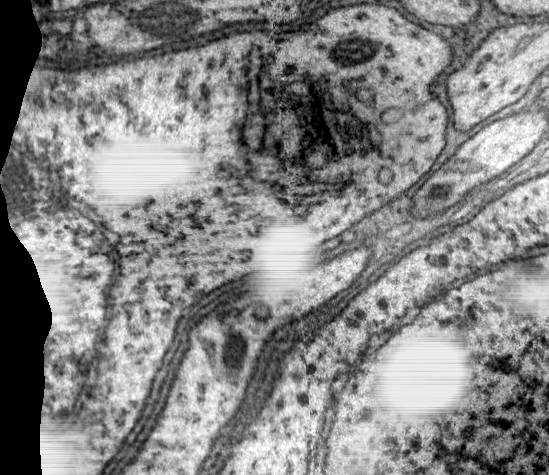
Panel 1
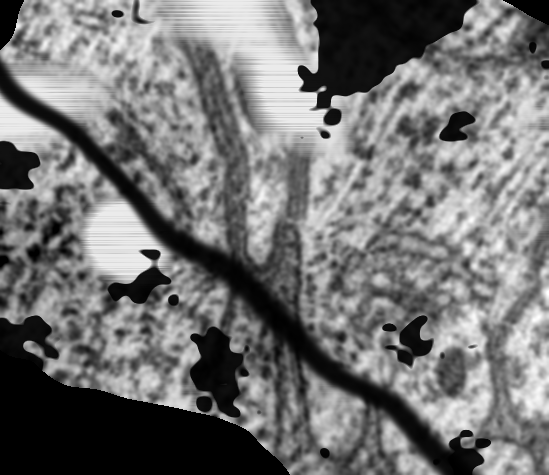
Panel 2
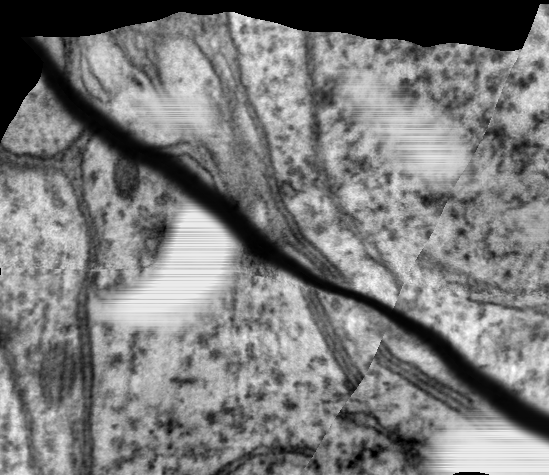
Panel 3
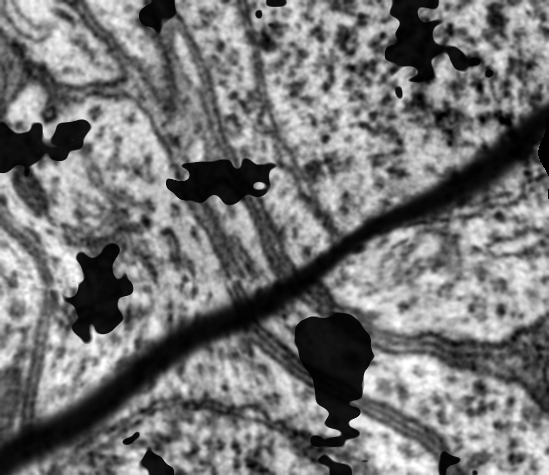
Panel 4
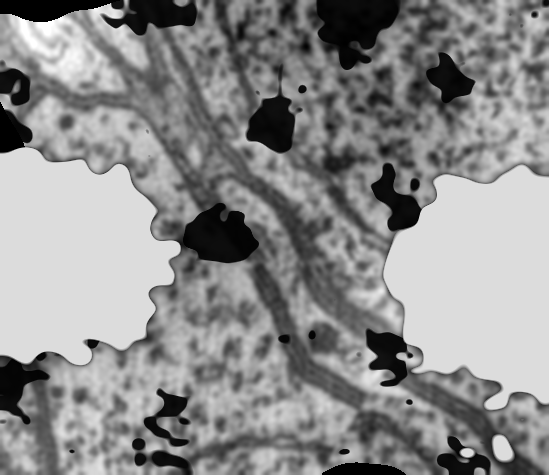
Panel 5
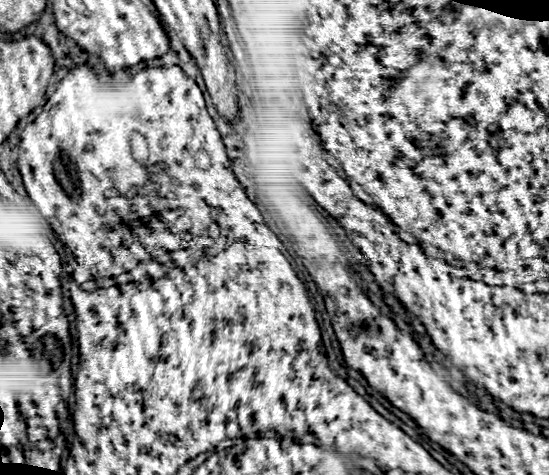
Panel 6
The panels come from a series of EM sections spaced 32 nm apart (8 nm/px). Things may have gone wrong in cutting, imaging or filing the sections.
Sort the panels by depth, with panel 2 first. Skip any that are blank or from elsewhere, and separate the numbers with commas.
2, 1, 6, 3, 4, 5

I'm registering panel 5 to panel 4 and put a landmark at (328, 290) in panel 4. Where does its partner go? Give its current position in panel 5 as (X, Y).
(390, 320)

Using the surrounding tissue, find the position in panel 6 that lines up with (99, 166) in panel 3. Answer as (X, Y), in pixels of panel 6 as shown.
(36, 160)

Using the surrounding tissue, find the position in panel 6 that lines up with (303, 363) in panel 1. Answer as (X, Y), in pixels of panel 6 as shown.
(385, 264)

